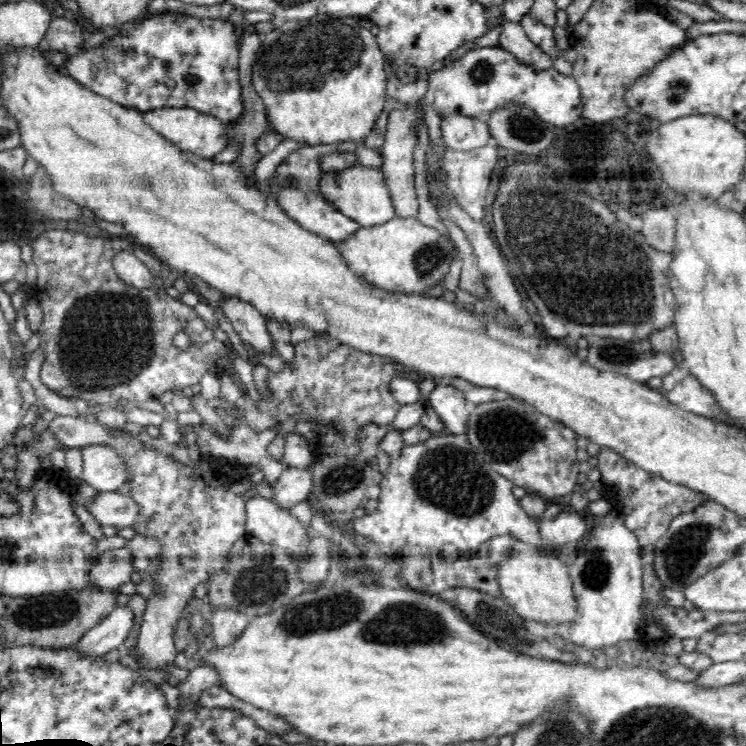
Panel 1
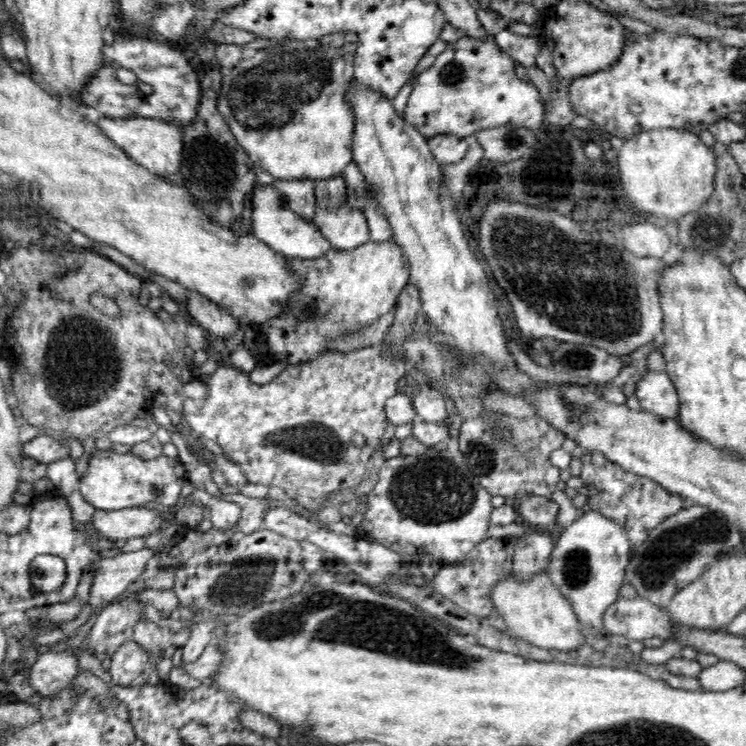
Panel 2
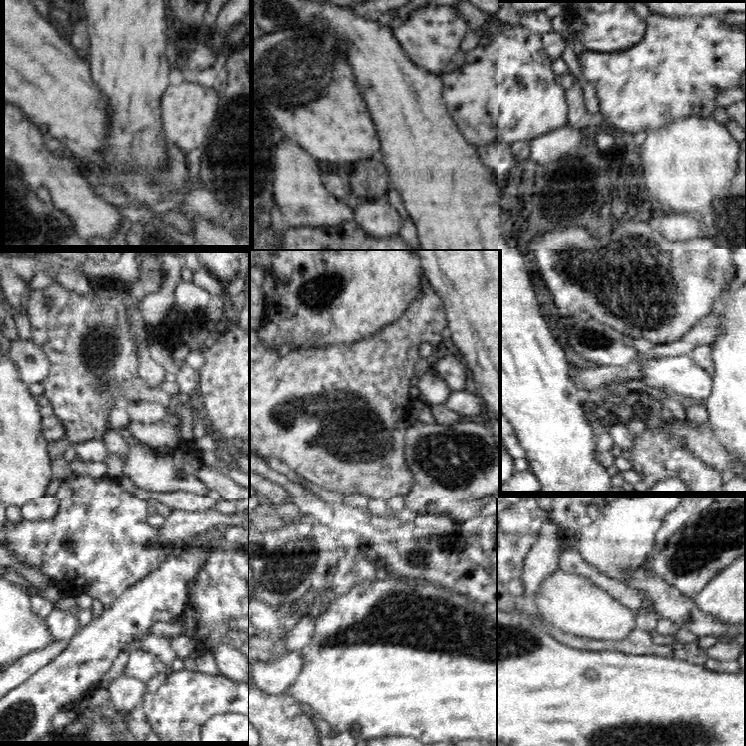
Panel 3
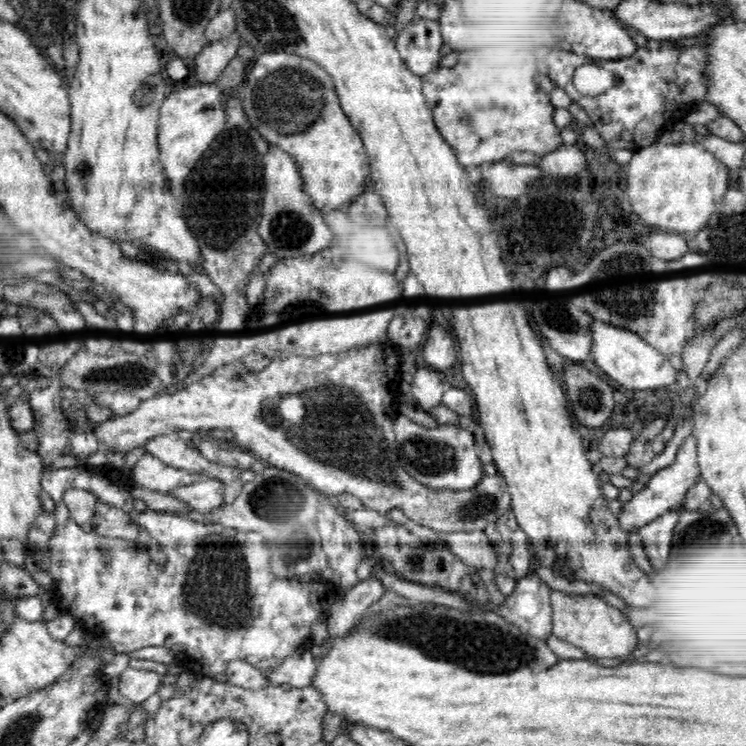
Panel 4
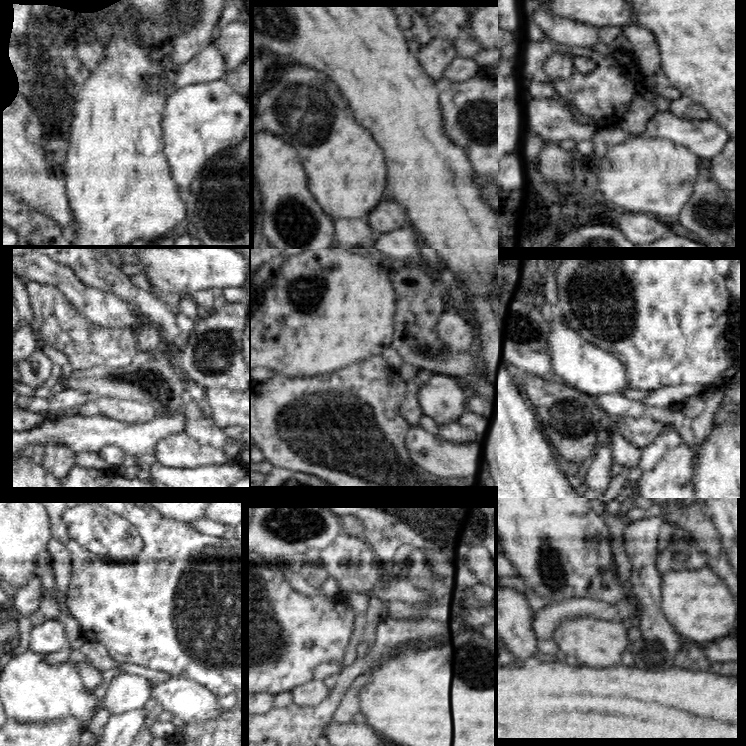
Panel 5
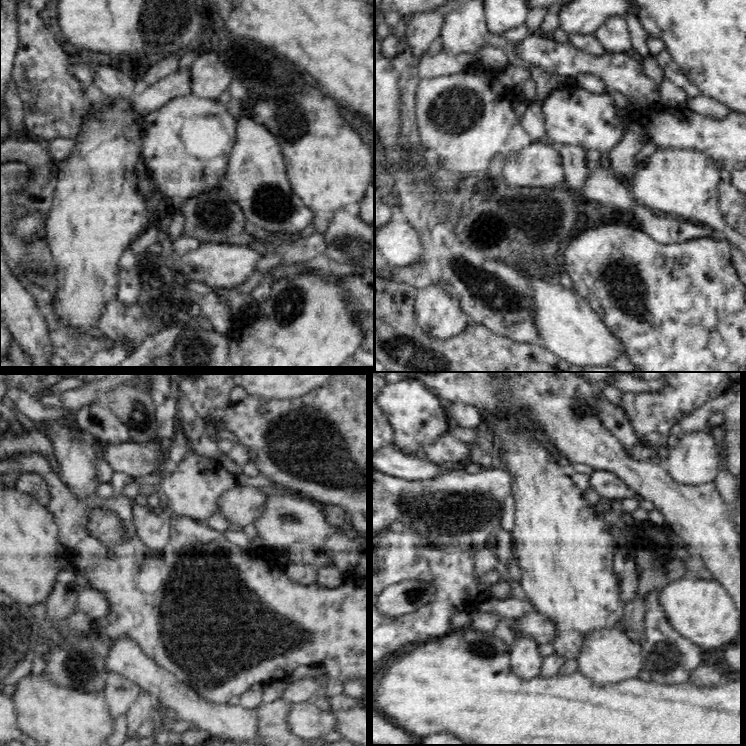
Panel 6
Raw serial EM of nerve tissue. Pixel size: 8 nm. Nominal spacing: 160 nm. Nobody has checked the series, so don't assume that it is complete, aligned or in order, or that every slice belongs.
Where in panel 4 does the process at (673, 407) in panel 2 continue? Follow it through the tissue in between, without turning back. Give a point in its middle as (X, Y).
(625, 357)

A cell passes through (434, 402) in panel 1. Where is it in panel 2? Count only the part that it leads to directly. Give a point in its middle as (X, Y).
(429, 405)

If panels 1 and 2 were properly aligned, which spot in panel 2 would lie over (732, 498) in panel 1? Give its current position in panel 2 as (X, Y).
(714, 499)

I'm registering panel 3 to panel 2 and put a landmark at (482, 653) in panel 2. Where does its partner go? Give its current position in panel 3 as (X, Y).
(505, 633)

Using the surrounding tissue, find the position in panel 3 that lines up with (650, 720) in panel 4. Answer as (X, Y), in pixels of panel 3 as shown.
(651, 717)

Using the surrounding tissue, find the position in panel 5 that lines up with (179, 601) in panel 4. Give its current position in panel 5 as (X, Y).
(180, 614)

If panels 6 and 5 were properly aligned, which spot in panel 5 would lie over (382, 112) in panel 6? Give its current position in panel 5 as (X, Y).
(401, 121)

